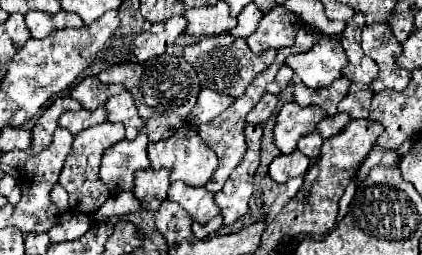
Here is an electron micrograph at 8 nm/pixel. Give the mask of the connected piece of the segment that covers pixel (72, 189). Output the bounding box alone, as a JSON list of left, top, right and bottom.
[59,122,125,214]

